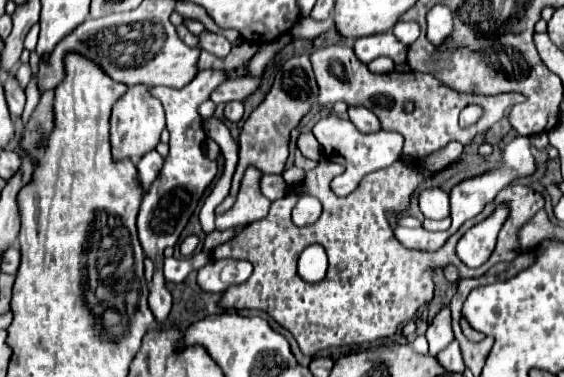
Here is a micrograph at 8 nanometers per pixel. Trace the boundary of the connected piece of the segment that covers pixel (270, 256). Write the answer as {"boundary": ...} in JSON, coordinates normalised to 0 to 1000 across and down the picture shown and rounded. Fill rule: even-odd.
{"boundary":[[[569,419],[569,430],[544,456],[541,467],[541,509],[555,515],[569,531],[573,541],[573,568],[566,573],[566,584],[551,599],[523,599],[516,589],[516,557],[527,541],[527,520],[512,515],[498,531],[488,531],[480,541],[477,568],[466,584],[456,584],[449,594],[441,594],[424,626],[417,626],[413,637],[392,647],[388,658],[381,658],[378,684],[392,690],[392,679],[402,684],[424,684],[424,690],[441,690],[449,700],[449,727],[441,732],[438,748],[420,753],[413,764],[406,764],[395,780],[392,812],[395,817],[459,817],[459,822],[473,822],[480,828],[480,838],[498,854],[530,907],[537,939],[544,944],[559,944],[562,934],[576,928],[576,923],[590,923],[590,918],[619,918],[619,912],[647,912],[647,907],[661,907],[668,897],[683,897],[683,891],[697,891],[707,870],[707,859],[718,859],[722,849],[729,849],[729,838],[739,828],[739,817],[754,801],[761,801],[768,790],[768,743],[764,727],[771,711],[789,706],[789,700],[807,700],[814,711],[817,737],[839,737],[839,732],[853,732],[860,727],[878,695],[906,695],[917,674],[920,674],[920,610],[924,599],[941,584],[963,546],[966,546],[966,525],[959,509],[934,499],[934,493],[906,493],[906,499],[892,499],[881,520],[881,531],[871,541],[878,546],[899,546],[902,552],[902,578],[895,584],[895,594],[888,599],[885,631],[881,631],[881,653],[874,663],[874,679],[853,706],[853,711],[828,711],[807,674],[807,653],[814,642],[814,631],[842,594],[849,594],[856,578],[846,573],[839,584],[828,584],[789,647],[789,658],[775,663],[775,668],[739,668],[739,663],[725,663],[718,653],[711,653],[697,621],[697,599],[693,599],[693,578],[704,578],[711,568],[718,568],[718,557],[725,552],[729,520],[736,515],[736,504],[743,499],[743,488],[750,483],[750,462],[736,446],[736,440],[722,440],[711,424],[704,424],[700,435],[668,451],[661,462],[651,462],[637,499],[619,515],[615,525],[598,525],[583,488],[598,462],[608,462],[612,440],[605,435],[590,435],[580,419]],[[548,647],[569,647],[580,663],[583,679],[583,716],[576,743],[569,748],[541,748],[530,727],[527,727],[527,684],[530,674],[548,653]]]}

